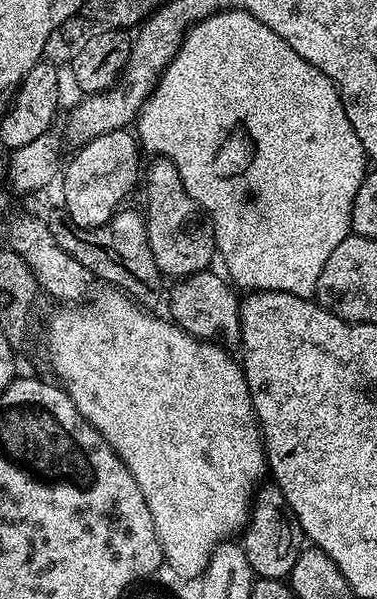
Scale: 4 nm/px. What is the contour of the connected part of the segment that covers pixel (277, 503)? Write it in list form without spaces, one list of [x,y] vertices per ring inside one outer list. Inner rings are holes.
[[[267,484],[256,490],[252,500],[251,514],[242,534],[244,537],[241,537],[241,544],[247,555],[247,561],[258,578],[284,580],[292,571],[303,549],[305,538],[284,493],[277,485]]]

